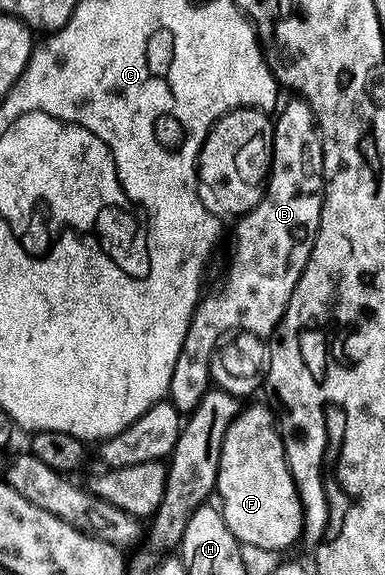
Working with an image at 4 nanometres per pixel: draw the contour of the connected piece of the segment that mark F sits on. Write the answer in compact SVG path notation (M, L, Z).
M253 404L250 408L242 407L231 426L227 426L227 434L223 438L219 454L221 468L217 472L215 492L218 497L221 495L219 507L227 522L227 530L235 534L242 546L246 549L258 548L261 552L281 552L284 548L291 547L296 540L302 539L305 514L301 507L301 494L289 469L289 457L285 451L285 442L279 431L274 409L269 408L264 408L261 404Z

